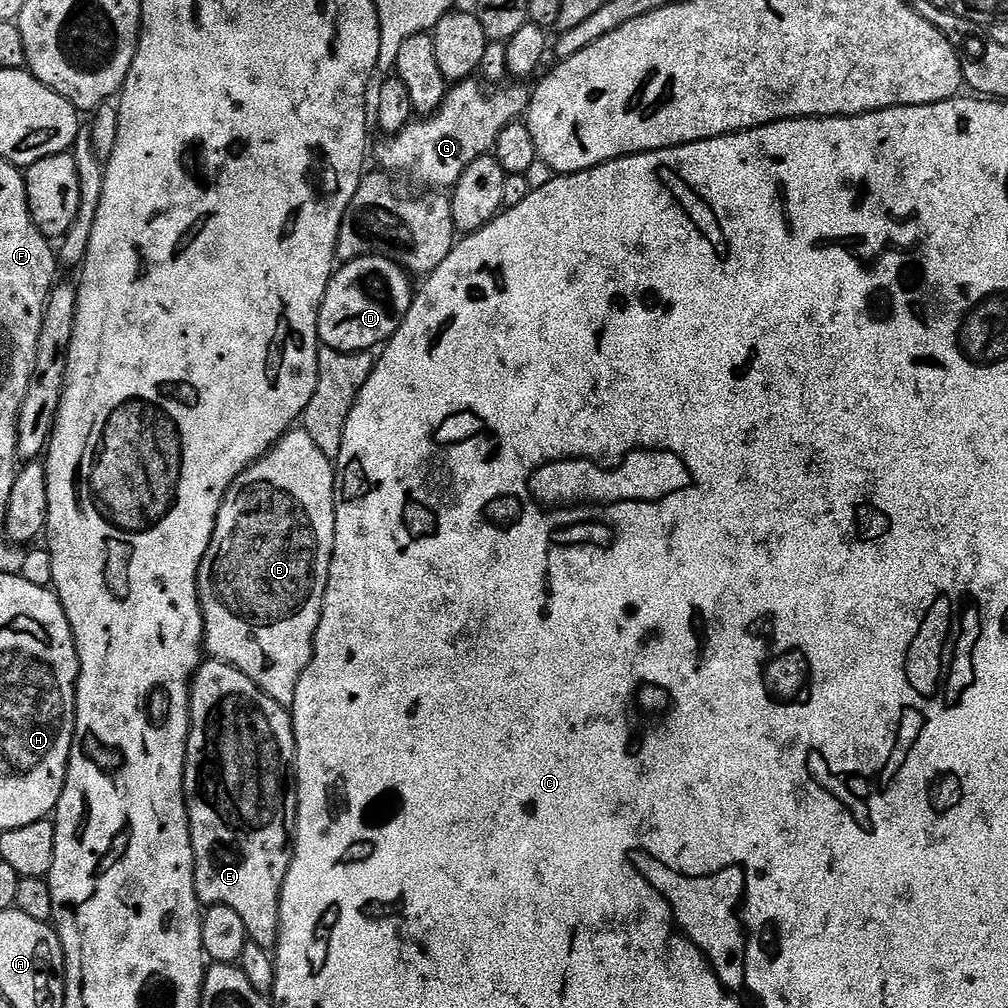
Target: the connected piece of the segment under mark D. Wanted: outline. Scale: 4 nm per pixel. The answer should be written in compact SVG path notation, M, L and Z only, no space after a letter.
M359 256L357 260L341 263L333 271L332 280L328 283L328 289L320 307L318 334L321 345L339 352L367 352L387 344L388 339L398 330L406 310L412 305L414 284L412 288L411 282L413 283L409 273L384 256Z

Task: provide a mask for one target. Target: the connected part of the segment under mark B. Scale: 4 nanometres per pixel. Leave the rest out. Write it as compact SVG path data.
M303 430L287 432L278 443L234 478L234 482L226 490L222 498L222 506L216 515L216 525L210 546L200 563L200 572L196 575L196 589L200 592L200 609L204 619L204 643L207 655L213 660L234 666L250 678L274 702L290 706L294 702L294 690L306 670L312 657L312 643L318 630L318 622L322 618L322 602L326 594L326 582L330 574L330 562L334 550L334 518L336 517L336 469L333 461L318 450L318 446L310 439L310 434Z

